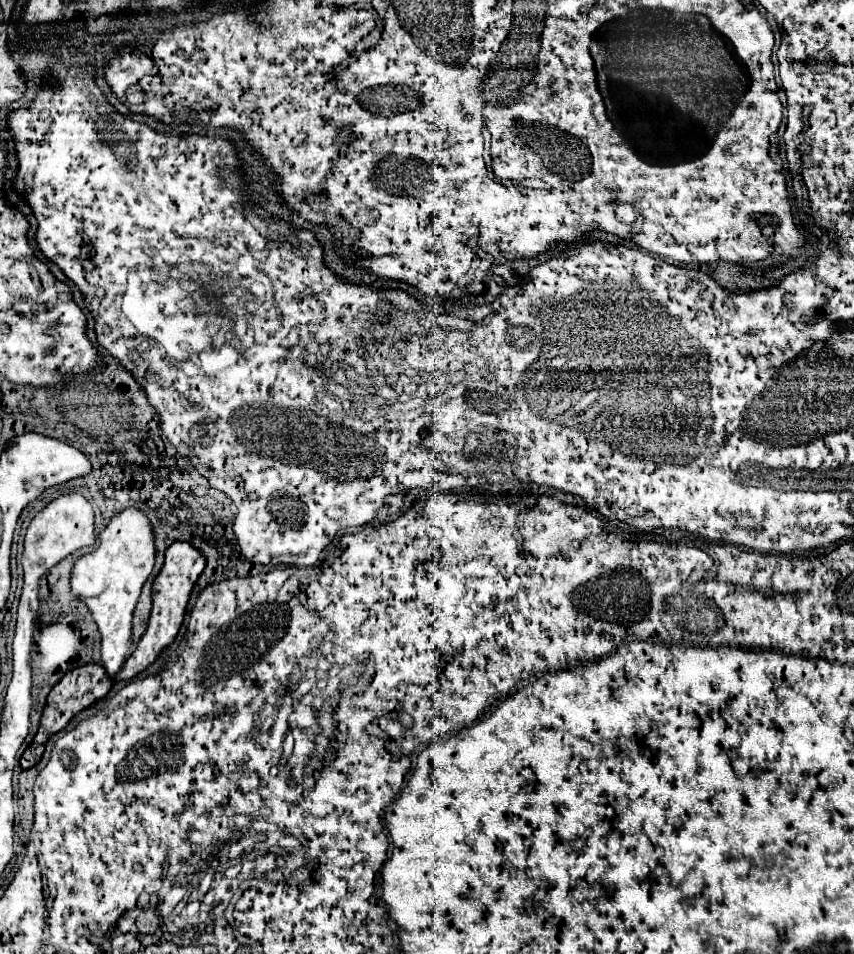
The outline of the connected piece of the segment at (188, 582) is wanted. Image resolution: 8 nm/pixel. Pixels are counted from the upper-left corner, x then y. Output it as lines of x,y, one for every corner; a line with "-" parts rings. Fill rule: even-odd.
175,541
165,549
165,563
153,583
153,611
151,611
149,627
147,627
145,635
141,637
137,649
125,661
121,673
115,679
133,679
141,671
145,671
151,663
155,663
157,657
163,653
163,649
175,641
179,627
183,623
183,613
185,613
185,605
189,601
191,589
193,589
195,581
199,579
199,575
203,573
203,569
205,569
205,557
189,543

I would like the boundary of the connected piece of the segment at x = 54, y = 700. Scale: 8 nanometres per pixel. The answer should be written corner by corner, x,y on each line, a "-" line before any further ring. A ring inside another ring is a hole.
83,665
83,667
77,667
77,669
71,669
63,675
63,679
51,689
49,697
47,697
47,705
43,709
43,717
41,717
41,725
39,725
39,731
33,739
33,745
29,745
29,749
25,751
21,763
25,765
25,769
29,769
31,765
35,765
39,761
39,757
43,755
45,751
45,743
51,735
59,733
79,711
91,707
95,701
103,699
109,689
113,687
113,679
109,675
105,675
105,669
101,665

